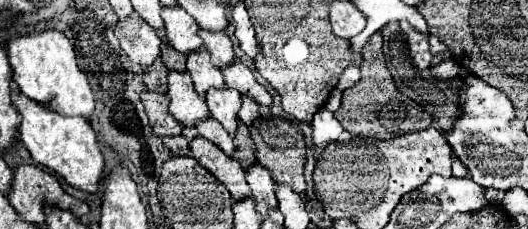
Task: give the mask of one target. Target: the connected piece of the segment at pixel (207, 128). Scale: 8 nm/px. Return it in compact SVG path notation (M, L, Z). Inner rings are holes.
M207 117L201 123L197 123L197 131L199 131L201 137L209 139L211 143L215 143L223 153L227 153L227 155L233 155L235 153L235 145L233 145L231 135L213 117Z

